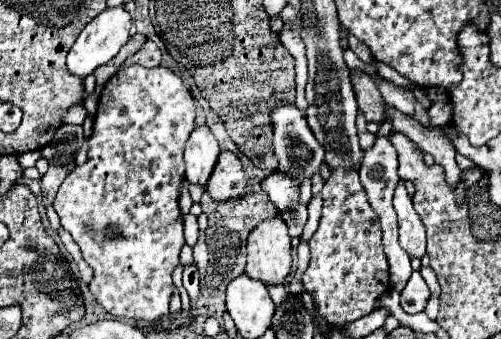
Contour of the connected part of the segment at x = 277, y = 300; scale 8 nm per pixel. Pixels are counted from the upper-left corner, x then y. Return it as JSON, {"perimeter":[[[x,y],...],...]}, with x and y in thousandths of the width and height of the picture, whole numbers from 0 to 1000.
{"perimeter":[[[539,841],[533,844],[533,853],[541,882],[553,906],[567,900],[571,882],[571,853],[565,841]]]}

